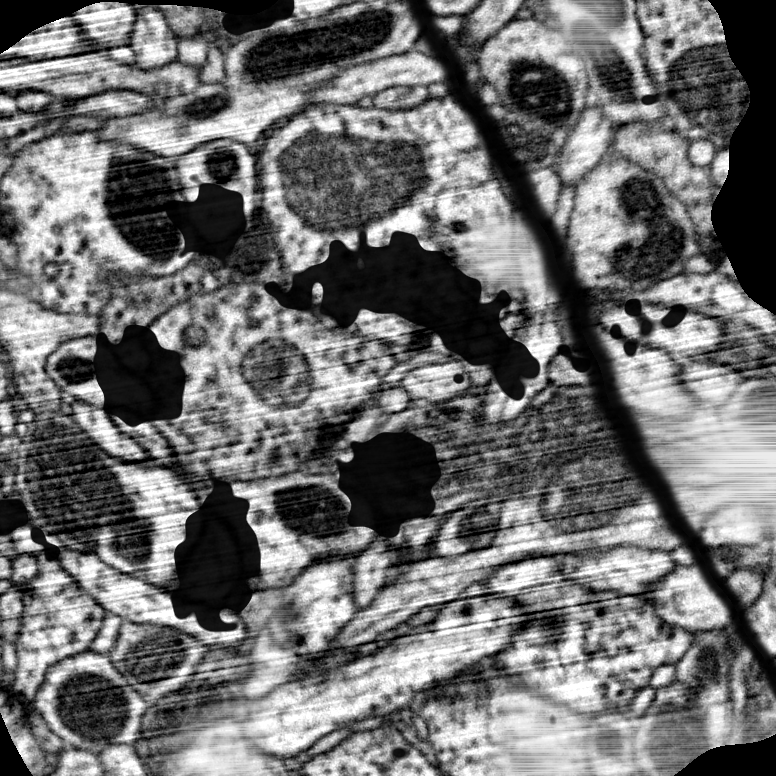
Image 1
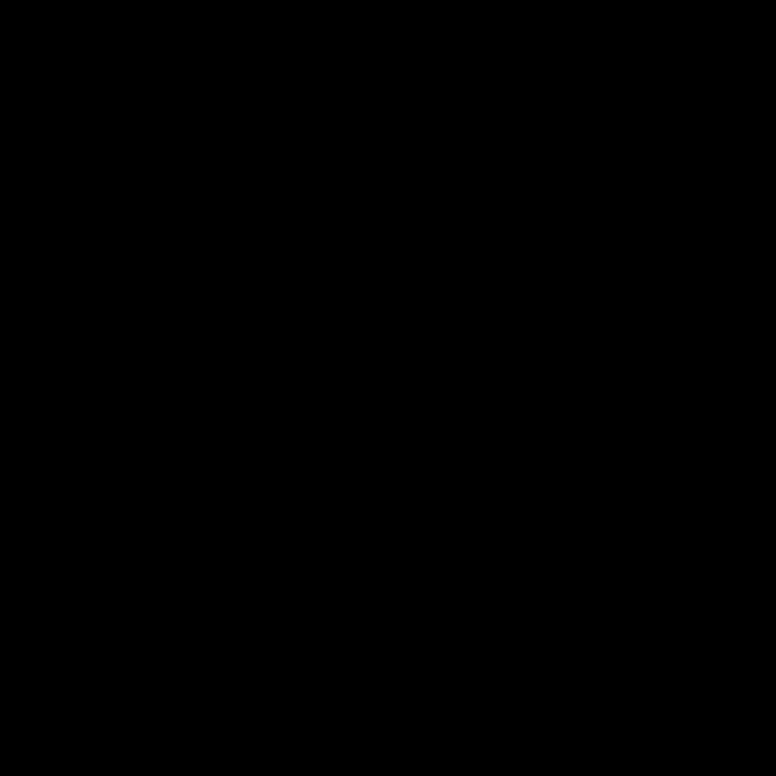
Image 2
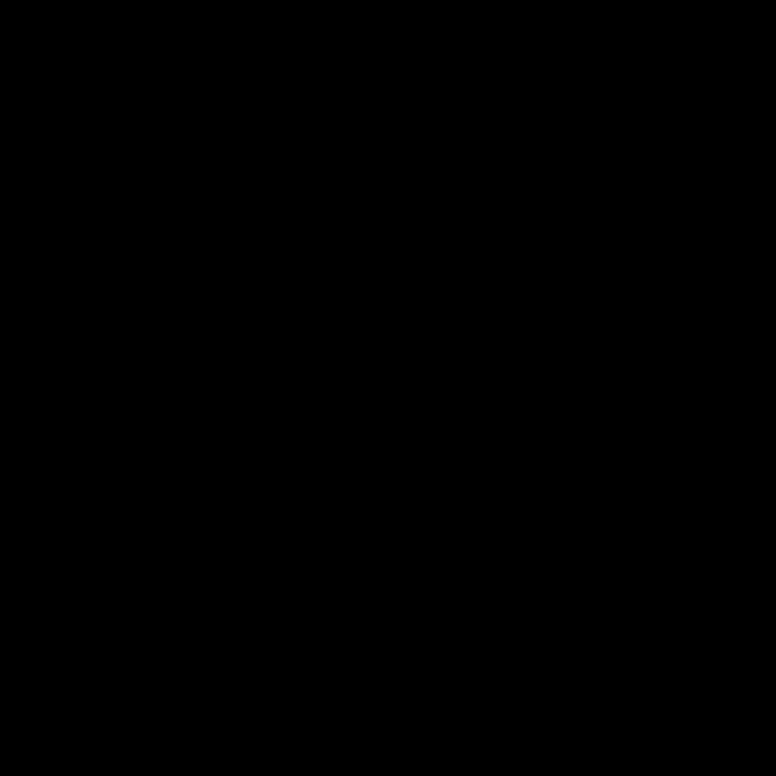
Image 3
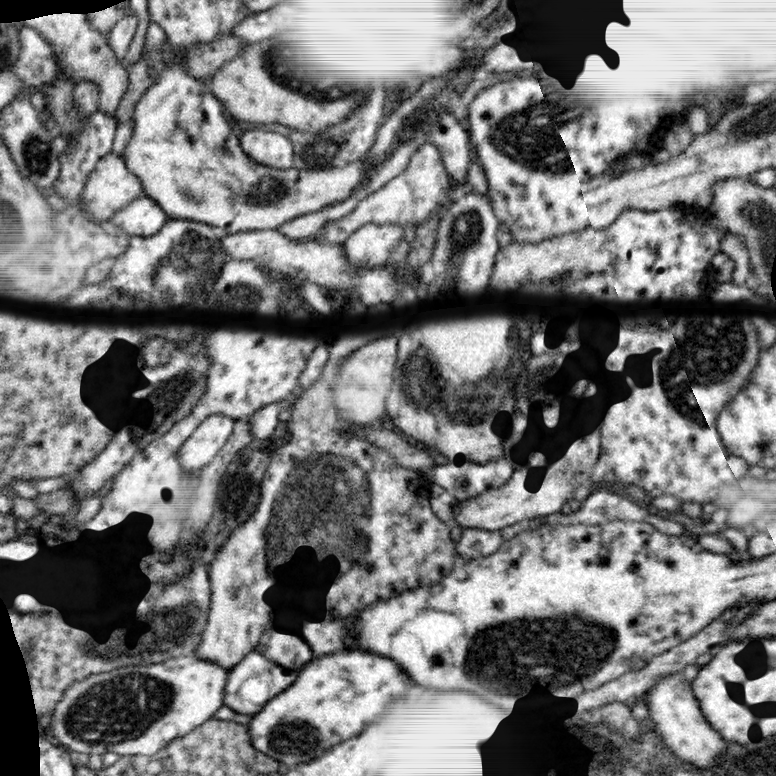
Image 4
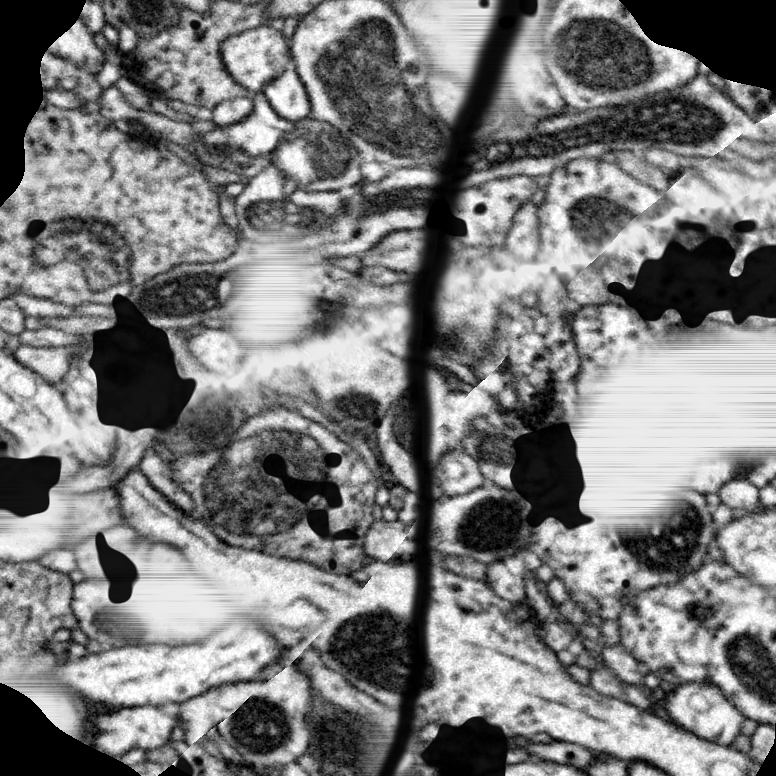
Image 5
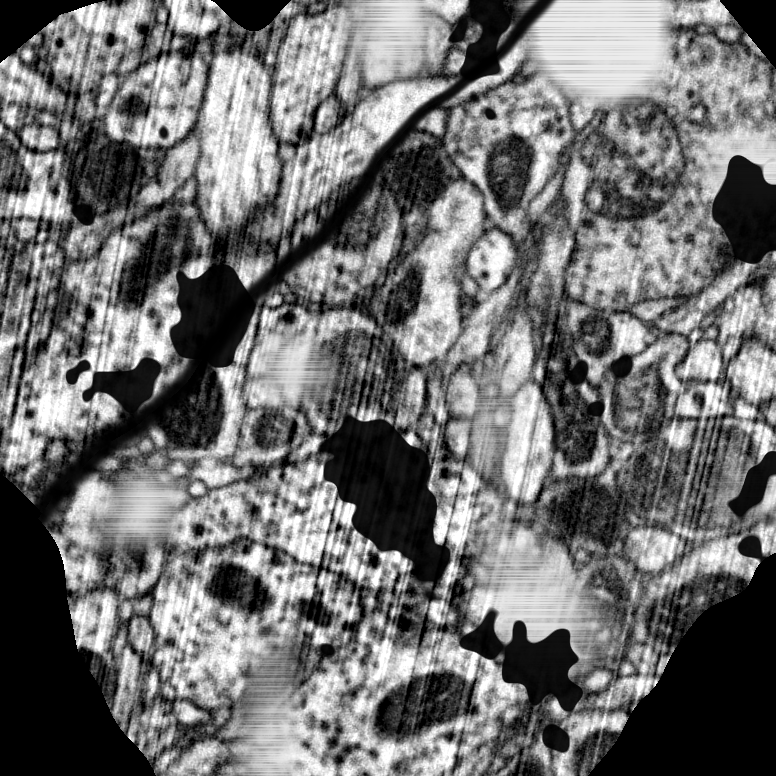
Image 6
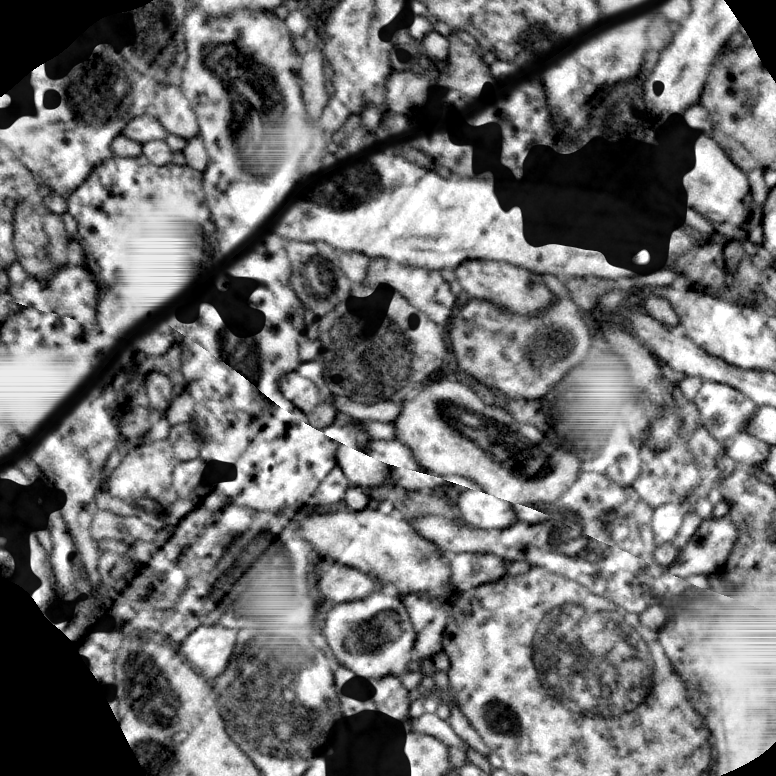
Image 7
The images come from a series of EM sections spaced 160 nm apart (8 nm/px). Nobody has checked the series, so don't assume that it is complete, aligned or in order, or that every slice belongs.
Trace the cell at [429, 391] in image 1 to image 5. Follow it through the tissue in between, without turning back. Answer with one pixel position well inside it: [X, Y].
[356, 387]

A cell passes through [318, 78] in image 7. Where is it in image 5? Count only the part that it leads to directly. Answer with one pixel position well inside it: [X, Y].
[623, 663]

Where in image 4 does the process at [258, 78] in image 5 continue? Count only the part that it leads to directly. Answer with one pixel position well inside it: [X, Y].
[110, 185]

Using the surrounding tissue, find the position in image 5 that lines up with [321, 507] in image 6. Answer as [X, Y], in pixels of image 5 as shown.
[529, 369]

